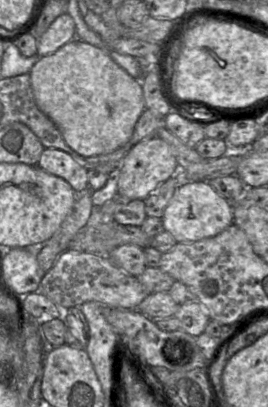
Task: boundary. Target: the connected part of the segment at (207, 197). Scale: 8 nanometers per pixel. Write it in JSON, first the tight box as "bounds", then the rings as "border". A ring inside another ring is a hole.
{"bounds":[162,181,233,243],"border":[[[208,181],[183,182],[165,208],[162,221],[177,243],[200,241],[220,234],[233,224],[233,203],[219,195]]]}

